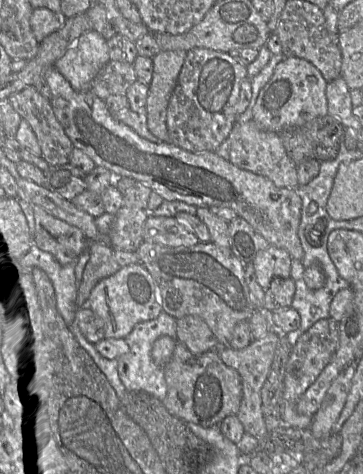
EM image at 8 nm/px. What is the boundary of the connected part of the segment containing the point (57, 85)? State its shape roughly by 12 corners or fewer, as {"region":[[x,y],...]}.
{"region":[[43,79],[74,148],[164,201],[225,207],[302,260],[301,198],[215,152],[152,143]]}

